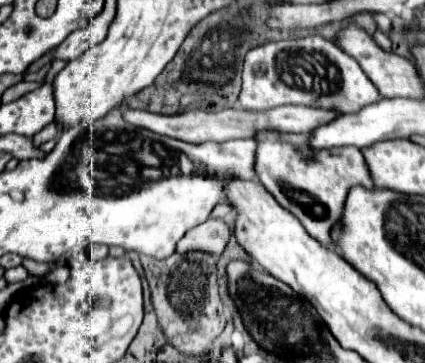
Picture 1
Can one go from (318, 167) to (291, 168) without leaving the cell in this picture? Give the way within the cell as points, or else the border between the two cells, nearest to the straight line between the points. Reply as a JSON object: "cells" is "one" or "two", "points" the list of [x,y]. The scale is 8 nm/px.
{"cells":"one","points":[[305,180]]}

